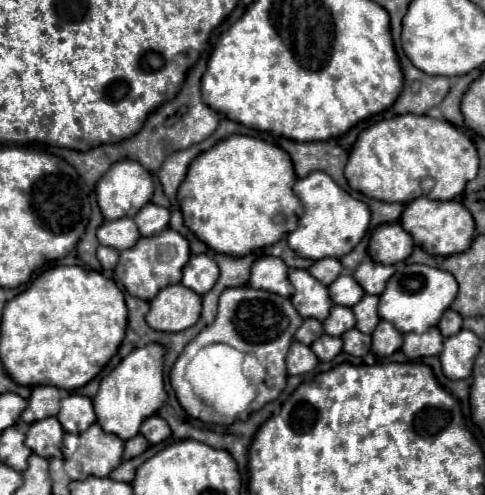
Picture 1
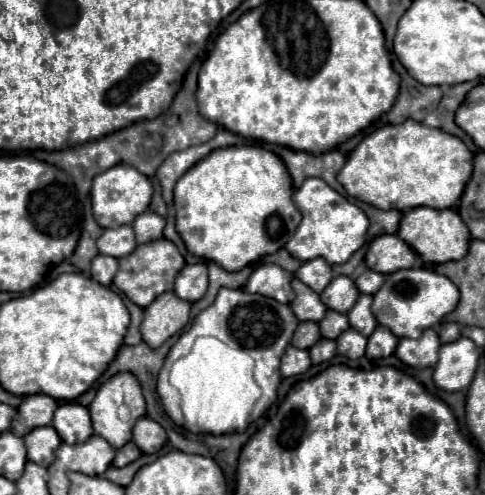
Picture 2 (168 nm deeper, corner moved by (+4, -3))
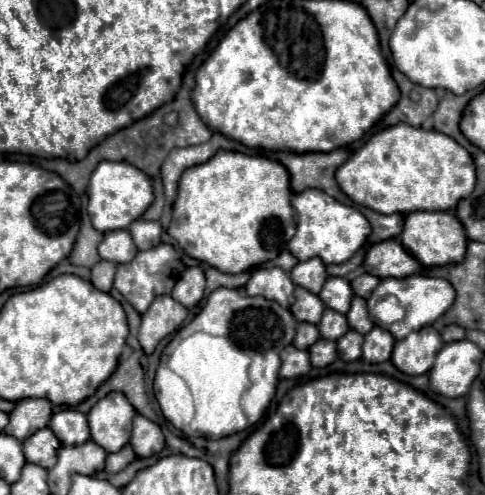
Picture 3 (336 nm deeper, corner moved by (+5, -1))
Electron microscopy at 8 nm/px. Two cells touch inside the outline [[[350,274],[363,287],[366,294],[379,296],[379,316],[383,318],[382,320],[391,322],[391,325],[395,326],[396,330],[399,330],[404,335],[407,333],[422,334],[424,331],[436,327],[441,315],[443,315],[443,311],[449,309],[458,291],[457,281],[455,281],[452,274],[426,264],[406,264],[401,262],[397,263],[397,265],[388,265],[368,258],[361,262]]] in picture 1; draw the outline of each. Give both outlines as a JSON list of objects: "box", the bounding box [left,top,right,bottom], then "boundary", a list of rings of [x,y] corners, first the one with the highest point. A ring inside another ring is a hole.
[{"box":[350,258,395,296],"boundary":[[[368,258],[350,274],[363,287],[366,294],[379,296],[386,289],[387,281],[395,274],[395,270],[395,265],[375,262]]]},{"box":[378,262,458,334],"boundary":[[[404,262],[395,265],[395,274],[387,281],[386,289],[379,295],[378,313],[382,320],[391,322],[401,334],[422,334],[424,331],[436,327],[443,315],[448,310],[457,296],[458,285],[455,277],[448,271],[431,267],[426,264],[406,264]]]}]

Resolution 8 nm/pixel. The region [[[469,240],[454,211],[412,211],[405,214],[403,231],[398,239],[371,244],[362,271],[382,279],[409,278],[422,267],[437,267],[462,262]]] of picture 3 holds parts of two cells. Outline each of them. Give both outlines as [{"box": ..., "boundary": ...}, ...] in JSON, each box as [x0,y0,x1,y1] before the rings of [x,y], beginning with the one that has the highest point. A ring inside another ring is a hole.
[{"box":[398,211,469,268],"boundary":[[[412,211],[405,214],[403,231],[398,240],[406,252],[426,268],[462,262],[469,243],[464,226],[454,211]]]},{"box":[362,239,421,279],"boundary":[[[387,239],[371,244],[366,253],[362,271],[382,279],[409,278],[421,270],[421,264],[398,239]]]}]

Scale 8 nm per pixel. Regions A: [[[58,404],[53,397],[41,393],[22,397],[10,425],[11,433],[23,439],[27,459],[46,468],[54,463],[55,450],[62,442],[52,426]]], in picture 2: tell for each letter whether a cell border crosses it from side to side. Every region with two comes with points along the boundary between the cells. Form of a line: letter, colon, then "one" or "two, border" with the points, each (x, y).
A: two, border (51, 425), (46, 424), (33, 428), (21, 437)

